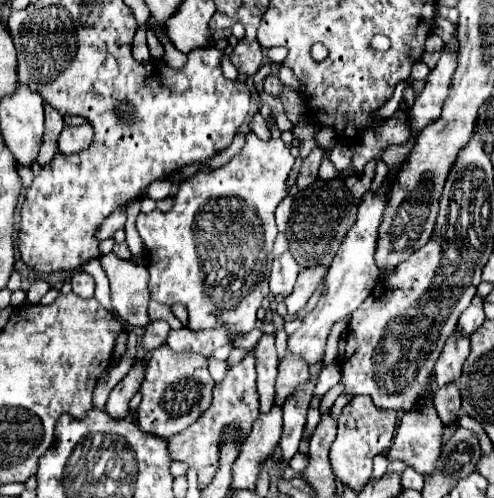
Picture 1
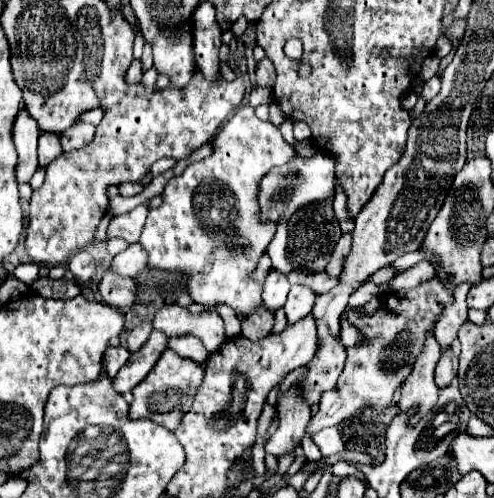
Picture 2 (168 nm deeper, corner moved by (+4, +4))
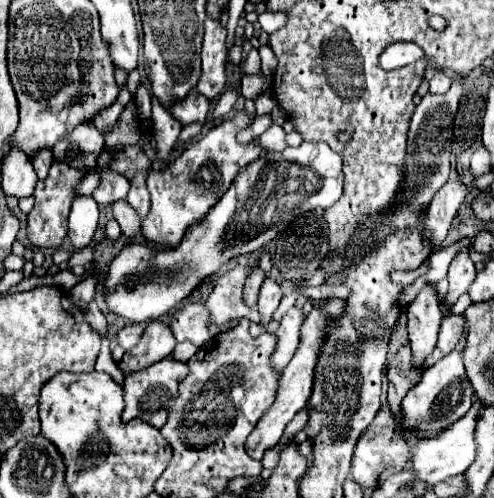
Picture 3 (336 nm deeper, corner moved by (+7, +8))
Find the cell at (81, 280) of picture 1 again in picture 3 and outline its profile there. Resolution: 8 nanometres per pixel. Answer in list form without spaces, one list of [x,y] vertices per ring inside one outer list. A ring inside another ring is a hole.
[[[79,196],[73,200],[73,208],[69,212],[69,240],[75,250],[85,248],[97,230],[99,208],[91,196]]]

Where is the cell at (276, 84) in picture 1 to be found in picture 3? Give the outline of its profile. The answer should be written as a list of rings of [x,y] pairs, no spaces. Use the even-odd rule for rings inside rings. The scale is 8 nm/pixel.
[[[255,48],[247,54],[245,62],[241,64],[241,70],[243,70],[245,74],[259,74],[259,72],[261,72],[261,60],[259,60],[259,52],[257,52]]]

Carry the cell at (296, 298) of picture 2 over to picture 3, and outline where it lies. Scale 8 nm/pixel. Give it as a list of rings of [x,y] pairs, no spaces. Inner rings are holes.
[[[297,306],[289,308],[289,312],[281,318],[281,326],[275,332],[277,334],[277,348],[271,358],[271,368],[275,368],[277,372],[281,372],[289,364],[289,360],[293,358],[295,348],[299,344],[301,324],[303,324],[303,312]]]

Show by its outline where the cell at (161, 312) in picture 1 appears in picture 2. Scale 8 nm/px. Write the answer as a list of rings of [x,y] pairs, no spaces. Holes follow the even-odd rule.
[[[166,304],[154,314],[154,328],[166,336],[194,334],[206,344],[208,352],[216,352],[226,338],[224,322],[216,310],[210,310],[208,314],[190,314],[186,308],[176,304]]]

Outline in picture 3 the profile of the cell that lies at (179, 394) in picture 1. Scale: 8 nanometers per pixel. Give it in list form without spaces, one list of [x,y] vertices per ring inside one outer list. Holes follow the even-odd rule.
[[[167,356],[149,368],[125,374],[125,382],[123,382],[123,386],[125,386],[125,410],[123,410],[121,420],[129,422],[133,418],[141,418],[143,422],[147,422],[151,426],[161,428],[167,420],[169,410],[175,404],[177,386],[187,376],[187,372],[189,370],[183,362],[177,362],[177,360],[173,360],[173,356]]]

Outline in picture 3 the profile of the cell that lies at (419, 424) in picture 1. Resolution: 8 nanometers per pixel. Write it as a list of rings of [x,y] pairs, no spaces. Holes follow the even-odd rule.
[[[425,284],[415,300],[407,308],[407,330],[409,330],[409,344],[413,350],[413,362],[423,364],[427,356],[433,352],[437,344],[437,334],[439,334],[439,324],[443,318],[439,300],[437,300],[437,290],[433,284]]]

